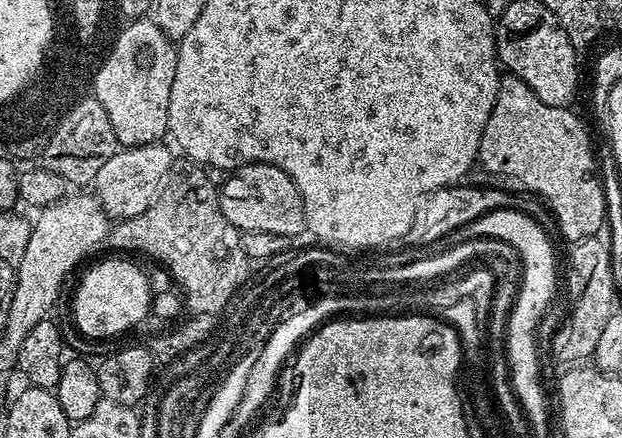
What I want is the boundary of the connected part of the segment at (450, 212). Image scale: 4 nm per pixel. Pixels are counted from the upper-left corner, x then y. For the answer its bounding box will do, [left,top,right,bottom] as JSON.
[407,186,556,246]

